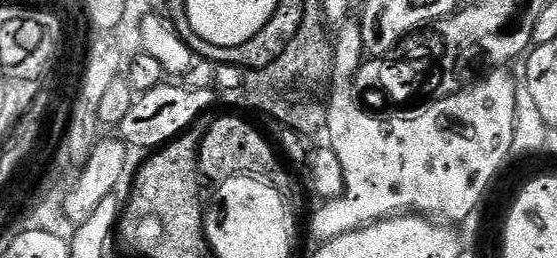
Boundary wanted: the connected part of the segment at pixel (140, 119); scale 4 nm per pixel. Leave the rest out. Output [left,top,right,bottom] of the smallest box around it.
[117,85,216,149]

